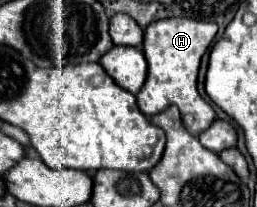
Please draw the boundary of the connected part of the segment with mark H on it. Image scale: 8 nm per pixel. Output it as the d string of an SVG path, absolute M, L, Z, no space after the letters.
M165 18L149 24L143 32L143 54L147 60L147 80L137 94L137 106L145 116L155 116L171 104L177 104L185 128L197 136L215 120L213 108L197 92L197 72L201 56L211 46L217 26L211 20Z

